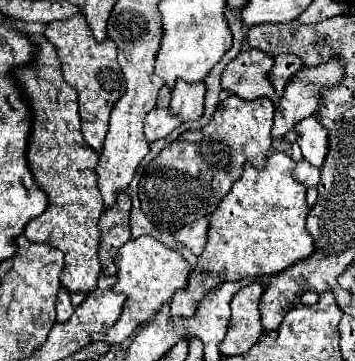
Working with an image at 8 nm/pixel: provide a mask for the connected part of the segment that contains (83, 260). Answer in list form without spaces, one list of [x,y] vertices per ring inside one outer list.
[[[30,35],[30,39],[38,45],[36,59],[30,65],[16,69],[16,77],[22,81],[26,99],[30,95],[34,121],[28,145],[28,165],[36,183],[48,193],[48,209],[26,225],[24,235],[34,243],[50,243],[64,253],[66,267],[60,277],[62,287],[70,293],[92,293],[102,269],[98,261],[98,219],[104,213],[104,201],[96,175],[98,153],[82,139],[76,89],[62,77],[56,47],[42,35]]]

